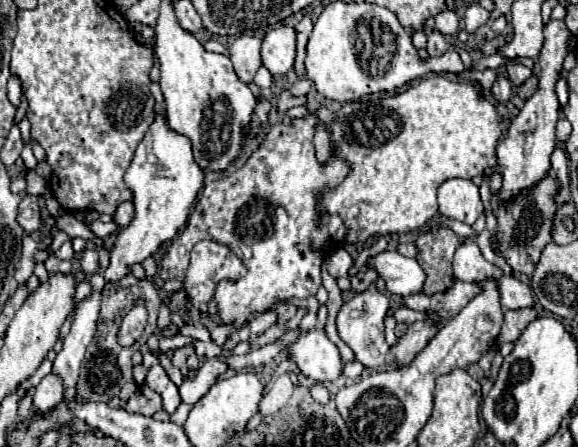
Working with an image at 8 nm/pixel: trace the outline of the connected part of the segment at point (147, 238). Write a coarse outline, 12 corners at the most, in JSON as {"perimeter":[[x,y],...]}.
{"perimeter":[[157,115],[125,171],[135,219],[105,281],[177,235],[203,187],[189,137]]}

